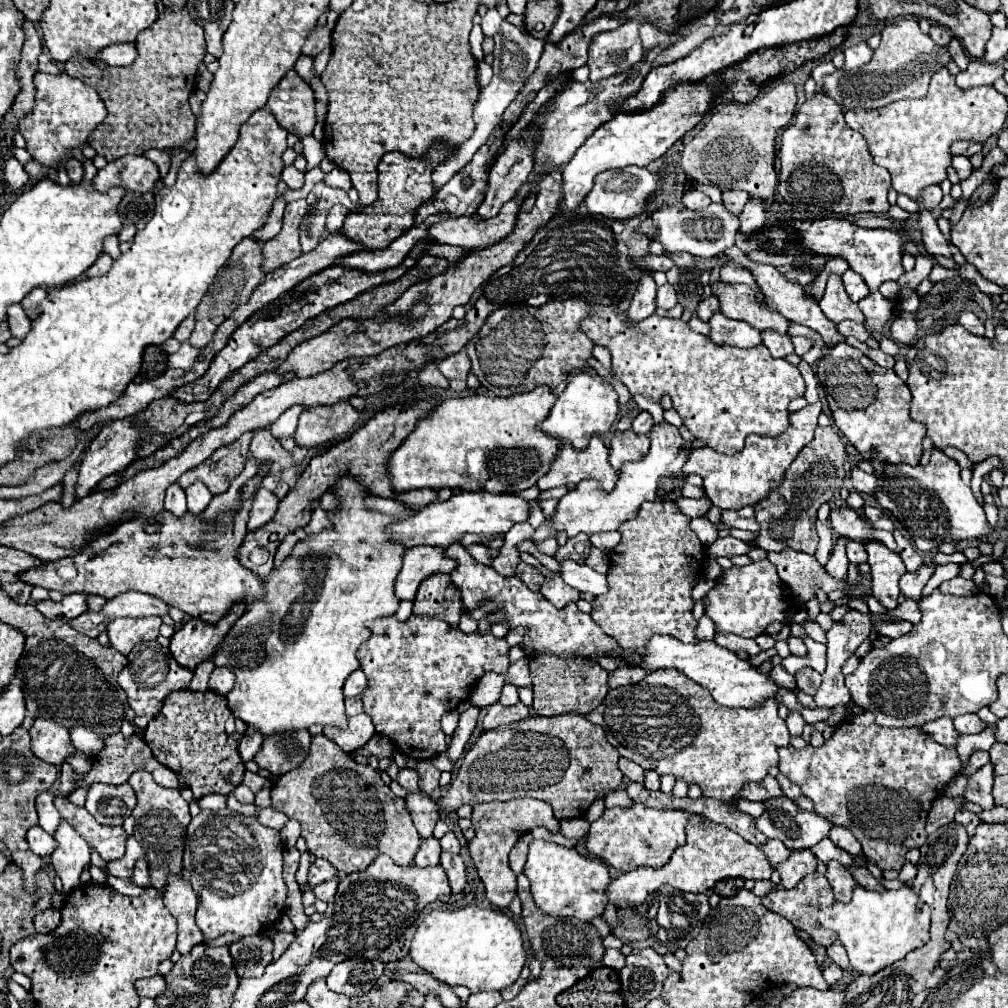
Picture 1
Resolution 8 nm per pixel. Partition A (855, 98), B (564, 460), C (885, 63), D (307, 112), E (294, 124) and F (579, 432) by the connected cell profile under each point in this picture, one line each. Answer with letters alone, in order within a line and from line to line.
A C
B
D E
F

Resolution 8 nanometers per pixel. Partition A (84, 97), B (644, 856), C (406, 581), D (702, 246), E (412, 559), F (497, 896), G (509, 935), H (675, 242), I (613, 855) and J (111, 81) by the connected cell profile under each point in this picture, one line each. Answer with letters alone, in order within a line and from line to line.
A
B I
C E
D H
F
G
J

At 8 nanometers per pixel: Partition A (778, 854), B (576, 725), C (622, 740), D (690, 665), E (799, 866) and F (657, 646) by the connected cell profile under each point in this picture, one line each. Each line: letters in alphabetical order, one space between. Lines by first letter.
A
B
C
D F
E

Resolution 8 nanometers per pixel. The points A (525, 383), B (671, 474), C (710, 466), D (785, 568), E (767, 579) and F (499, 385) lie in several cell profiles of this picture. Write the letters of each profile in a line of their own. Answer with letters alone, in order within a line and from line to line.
A F
B
C
D
E

